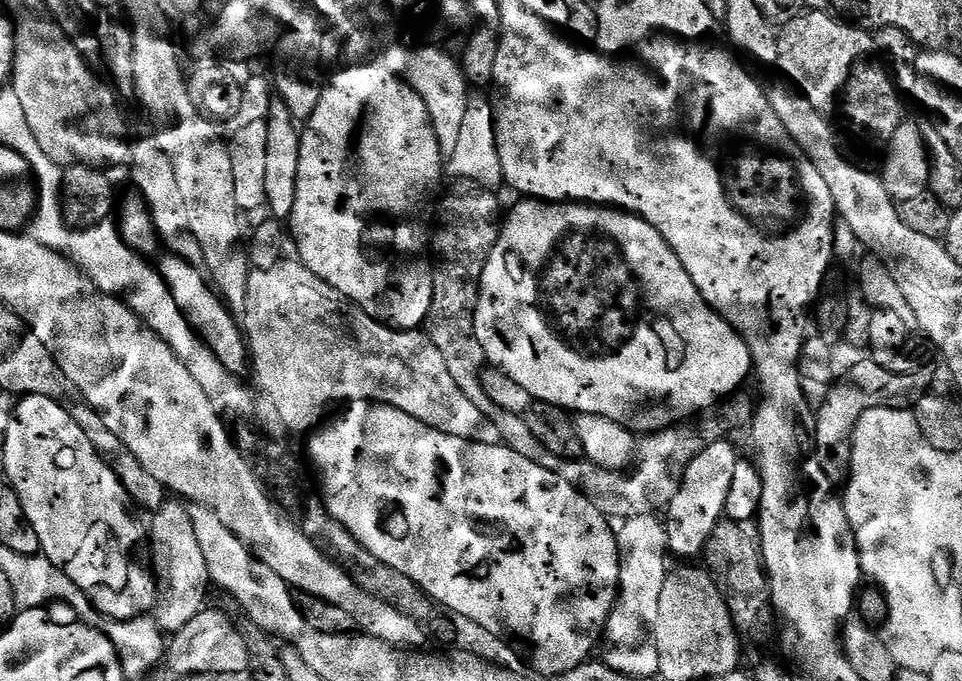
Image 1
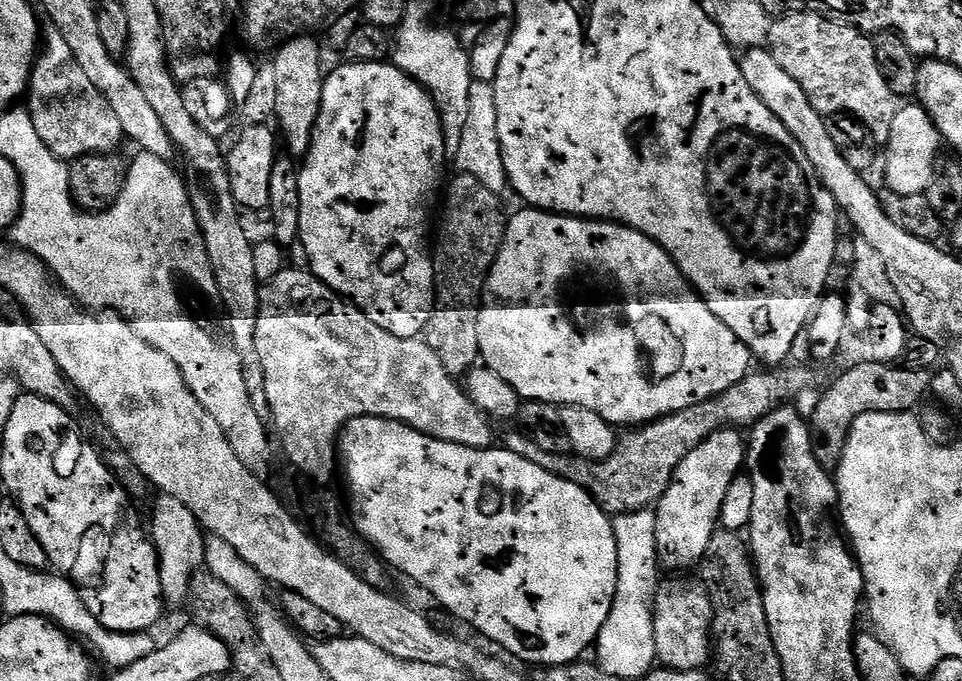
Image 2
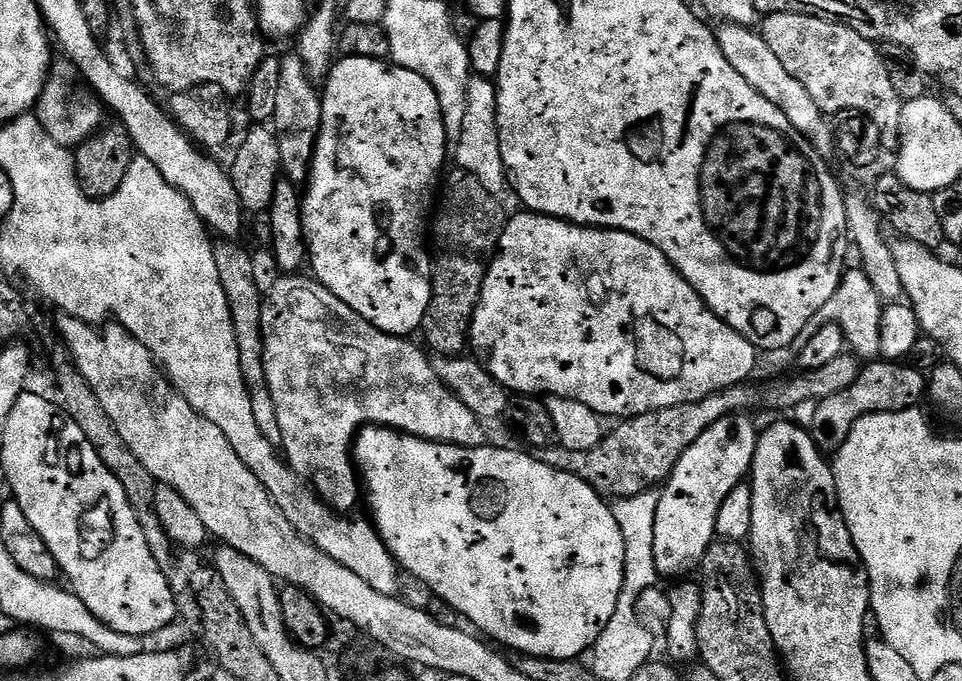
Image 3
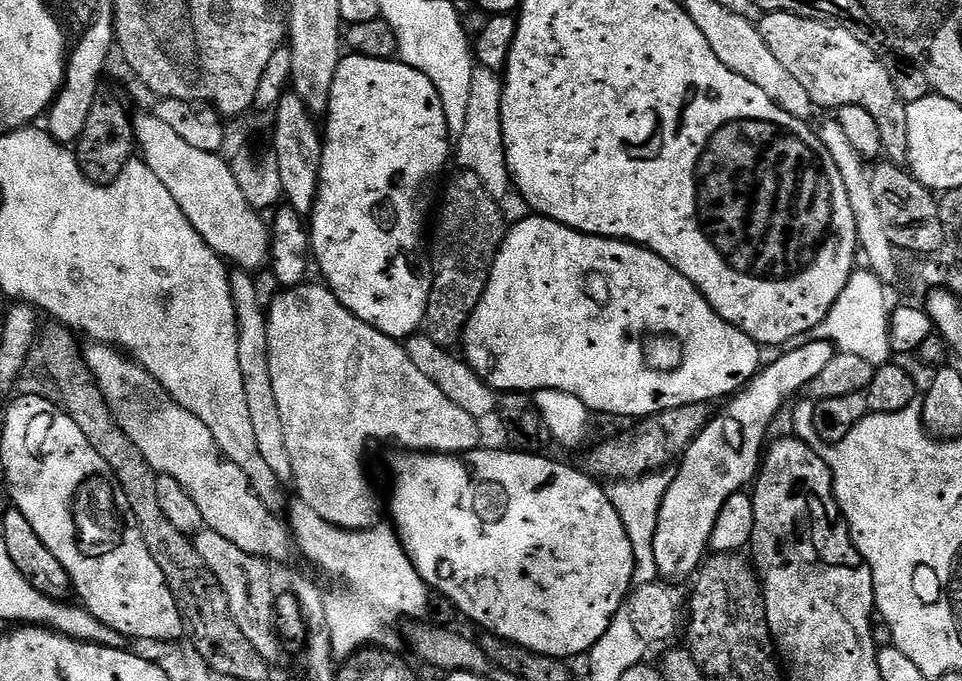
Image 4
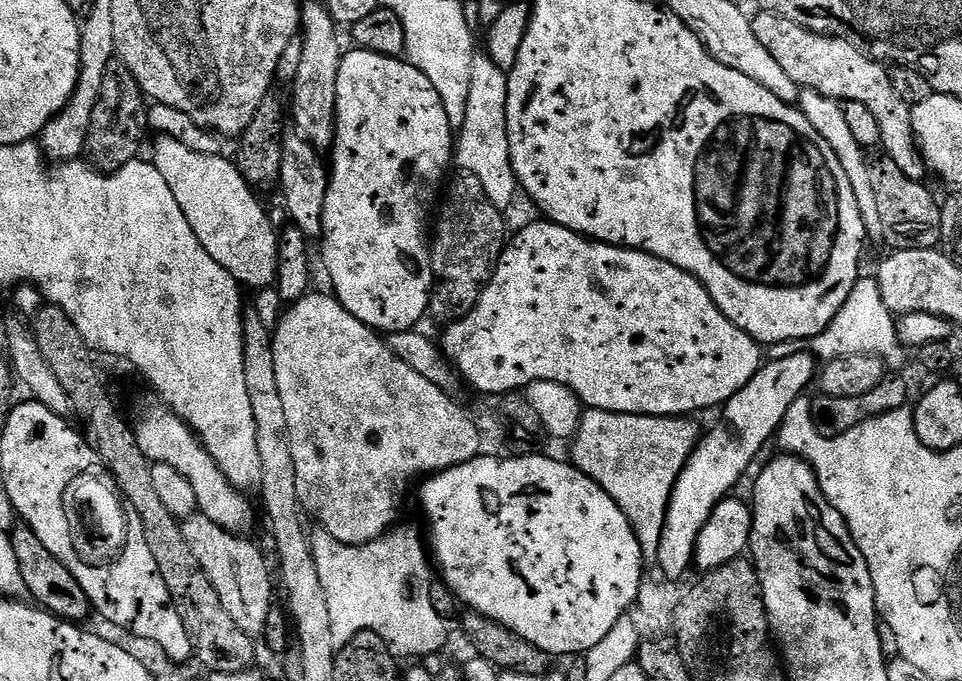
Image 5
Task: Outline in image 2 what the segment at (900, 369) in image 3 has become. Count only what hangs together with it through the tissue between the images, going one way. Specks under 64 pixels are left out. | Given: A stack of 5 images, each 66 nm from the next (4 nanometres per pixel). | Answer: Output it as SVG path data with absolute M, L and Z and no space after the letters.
M856 364L820 396L816 409L810 415L810 427L816 442L816 457L822 467L835 469L844 457L844 447L852 432L854 422L867 412L887 412L889 410L912 410L932 386L932 372L915 372L896 364Z

